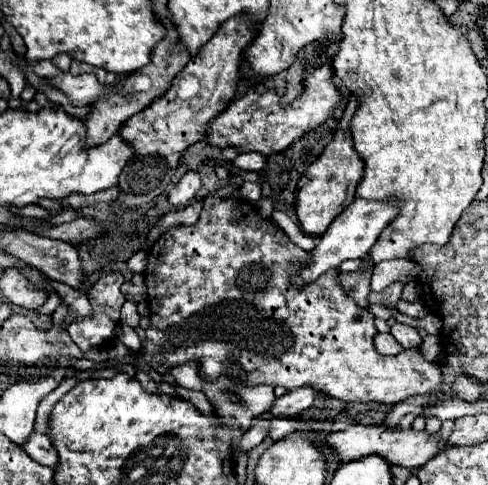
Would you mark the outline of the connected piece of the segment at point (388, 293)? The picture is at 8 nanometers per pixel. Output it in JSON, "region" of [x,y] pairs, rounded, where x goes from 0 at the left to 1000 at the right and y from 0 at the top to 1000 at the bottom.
{"region":[[[803,584],[803,588],[795,588],[787,600],[779,600],[779,604],[758,604],[758,612],[754,612],[754,621],[758,625],[779,625],[779,629],[787,629],[787,633],[799,633],[799,637],[811,637],[811,625],[820,621],[820,608],[824,608],[824,592],[828,592],[828,584]]]}

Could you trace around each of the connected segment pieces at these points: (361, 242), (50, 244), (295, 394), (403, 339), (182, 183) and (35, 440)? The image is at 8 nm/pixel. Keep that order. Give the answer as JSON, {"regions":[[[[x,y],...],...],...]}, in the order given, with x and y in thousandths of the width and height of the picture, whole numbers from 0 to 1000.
{"regions":[[[[730,406],[672,468],[672,476],[656,489],[648,513],[639,518],[639,542],[619,555],[607,588],[627,588],[635,579],[643,579],[648,571],[656,571],[660,563],[668,563],[680,551],[693,551],[701,538],[709,534],[750,534],[762,505],[770,501],[770,493],[779,489],[779,480],[811,452],[811,443],[820,439],[820,414],[811,406],[799,406],[795,414],[766,414],[766,410],[742,410]]],[[[29,476],[12,493],[16,518],[37,534],[86,555],[111,579],[135,584],[152,596],[168,588],[168,551],[148,505],[61,476]]],[[[611,798],[602,806],[586,806],[586,814],[566,823],[566,835],[557,835],[553,852],[557,856],[611,856],[623,843],[639,835],[639,827],[656,814],[652,802],[643,798]]],[[[807,666],[803,678],[799,678],[799,687],[811,695],[816,707],[828,711],[828,720],[857,715],[861,703],[865,703],[861,691],[857,691],[857,682],[848,674],[840,674],[840,670],[828,670],[828,666]]],[[[381,353],[369,373],[348,390],[344,414],[352,423],[385,423],[410,394],[410,361],[406,353]]],[[[66,893],[66,901],[53,909],[49,918],[49,930],[74,946],[78,955],[94,959],[94,963],[107,963],[115,967],[119,963],[119,930],[115,922],[107,918],[102,901],[98,897],[82,897],[82,893]]]]}

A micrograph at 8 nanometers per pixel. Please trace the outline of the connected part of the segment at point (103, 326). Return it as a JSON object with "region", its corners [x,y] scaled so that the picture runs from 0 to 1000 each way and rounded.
{"region":[[[209,559],[209,571],[201,571],[201,579],[184,592],[180,621],[189,629],[189,649],[180,654],[160,654],[139,670],[139,687],[148,695],[148,703],[164,715],[168,728],[180,728],[189,715],[201,711],[221,711],[225,703],[234,703],[238,695],[238,674],[246,670],[246,637],[254,629],[254,608],[246,604],[246,588],[254,584],[254,567],[242,559]]]}

